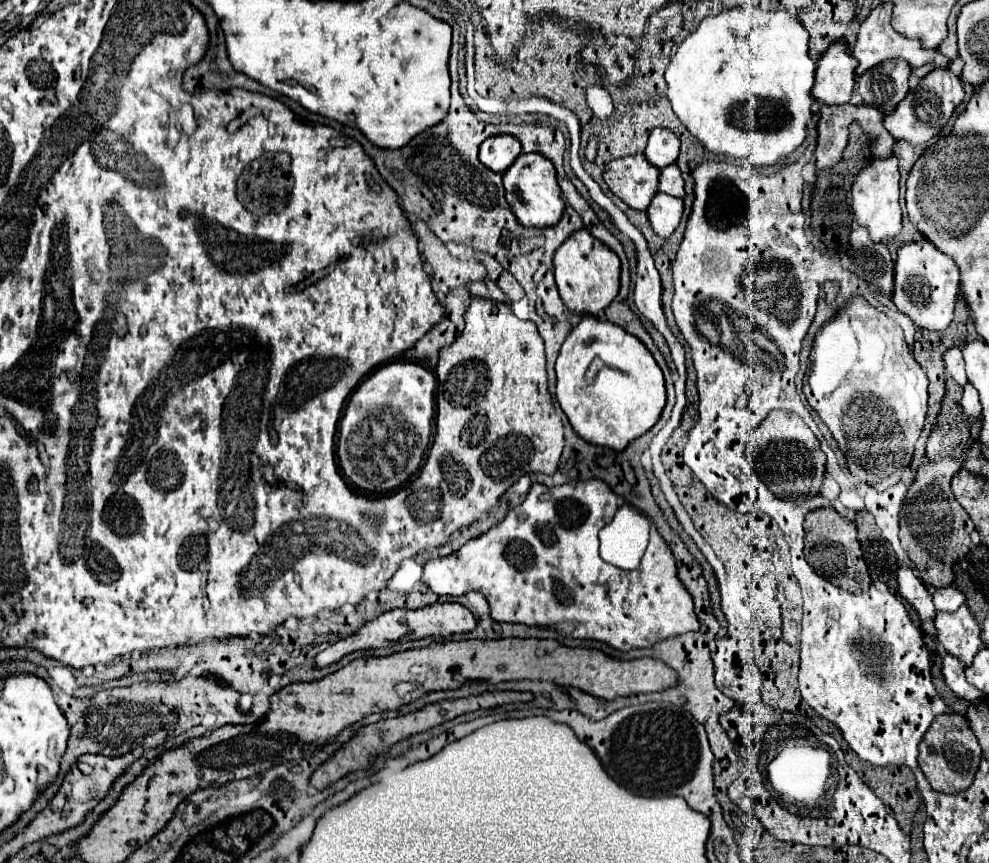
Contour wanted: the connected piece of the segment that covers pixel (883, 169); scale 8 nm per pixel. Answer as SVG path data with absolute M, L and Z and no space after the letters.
M888 156L882 160L872 160L866 164L852 186L852 208L856 214L856 220L860 226L866 226L870 230L870 236L874 236L876 242L884 242L890 236L896 236L902 228L902 210L898 204L898 160L896 156Z

